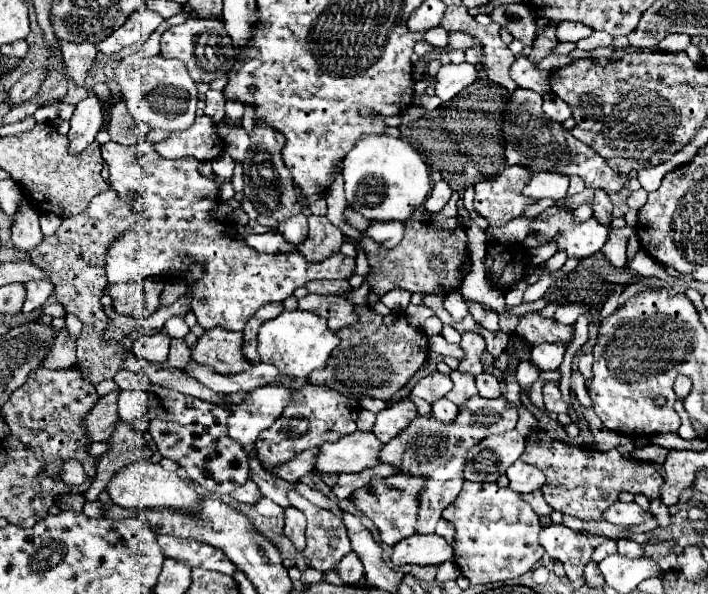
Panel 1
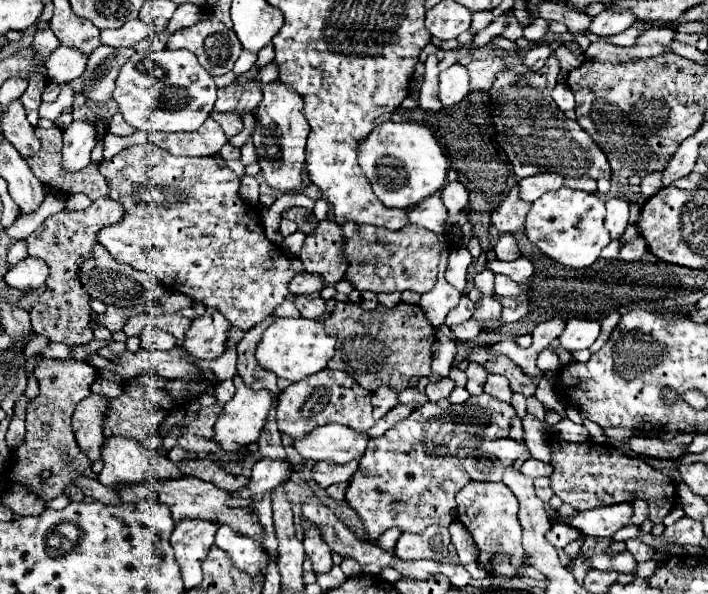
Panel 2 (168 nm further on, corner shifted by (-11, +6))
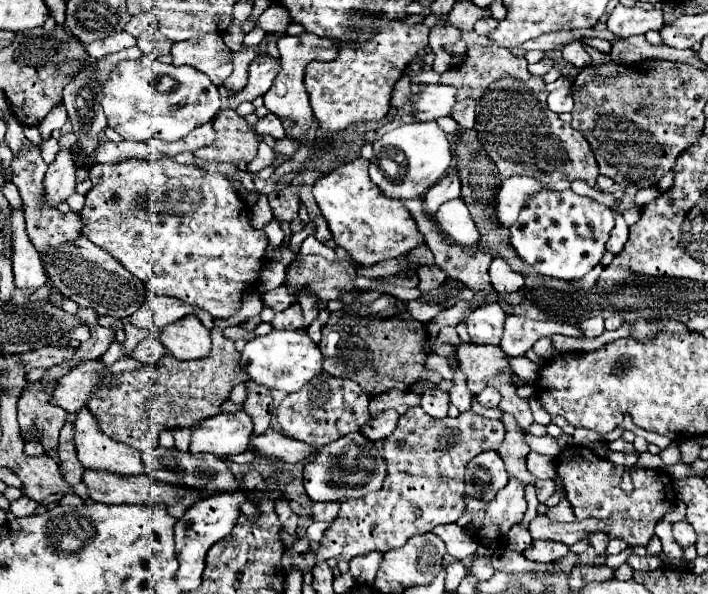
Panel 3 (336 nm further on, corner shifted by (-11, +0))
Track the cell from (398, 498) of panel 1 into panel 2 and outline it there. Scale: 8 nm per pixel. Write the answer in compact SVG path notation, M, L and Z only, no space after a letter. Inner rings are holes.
M390 528L388 532L384 532L380 538L378 538L378 546L382 548L382 550L392 550L394 548L394 544L396 544L396 540L400 538L400 528Z

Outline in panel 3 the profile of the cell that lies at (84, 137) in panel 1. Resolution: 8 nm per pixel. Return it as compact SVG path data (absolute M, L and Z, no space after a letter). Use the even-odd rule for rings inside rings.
M72 150L58 152L56 160L48 166L44 176L44 206L58 208L70 194L74 194L76 186L76 160Z

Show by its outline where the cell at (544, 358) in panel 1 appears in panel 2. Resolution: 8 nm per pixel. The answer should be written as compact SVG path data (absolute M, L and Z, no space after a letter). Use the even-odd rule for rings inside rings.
M570 320L562 332L562 336L558 336L560 348L566 352L576 352L576 350L584 350L590 348L594 344L594 340L600 334L600 322L598 320Z

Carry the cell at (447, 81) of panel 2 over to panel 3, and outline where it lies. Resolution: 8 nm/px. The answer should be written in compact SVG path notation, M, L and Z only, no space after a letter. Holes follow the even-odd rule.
M430 84L420 90L420 98L412 102L412 116L416 120L436 120L440 116L448 116L450 108L456 104L456 90L452 86Z

